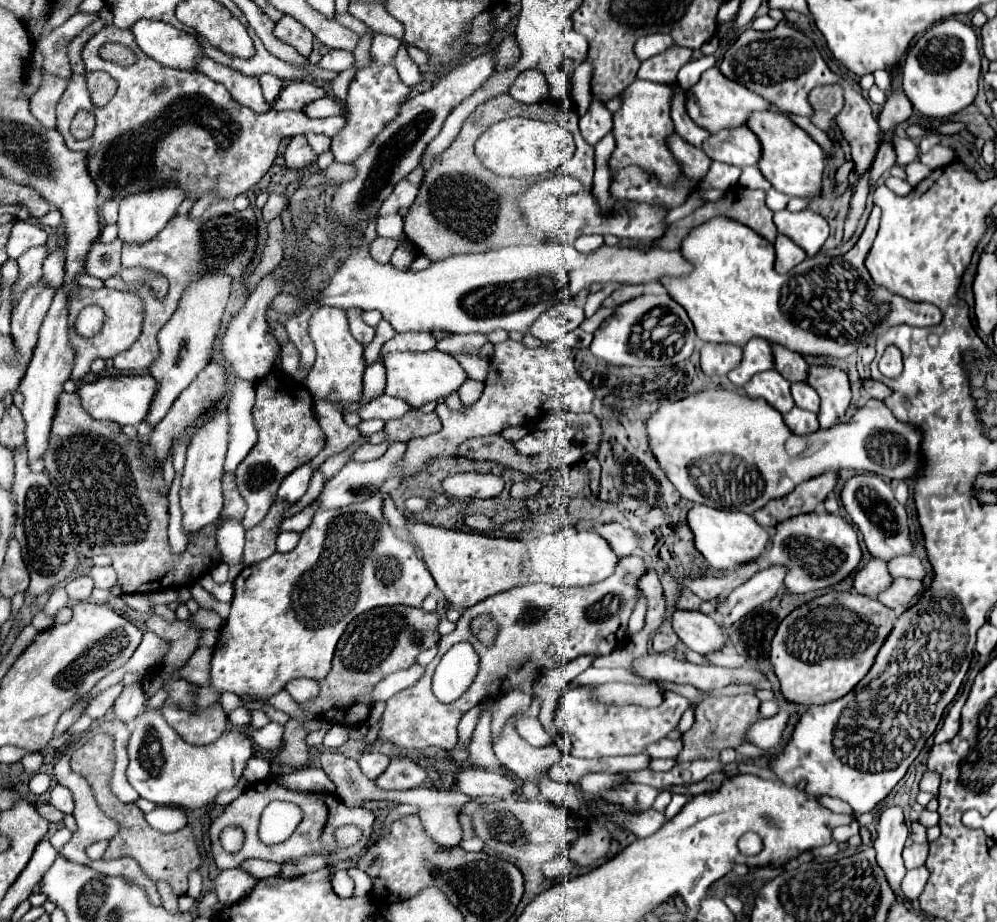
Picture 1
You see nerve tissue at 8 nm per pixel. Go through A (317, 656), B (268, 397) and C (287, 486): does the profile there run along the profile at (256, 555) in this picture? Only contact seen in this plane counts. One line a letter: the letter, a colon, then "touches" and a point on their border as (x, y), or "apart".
A: touches (266, 558)
B: touches (263, 517)
C: touches (284, 502)

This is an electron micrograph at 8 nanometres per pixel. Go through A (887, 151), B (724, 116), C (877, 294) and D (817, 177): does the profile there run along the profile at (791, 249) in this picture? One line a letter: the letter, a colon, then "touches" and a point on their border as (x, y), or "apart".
A: apart
B: apart
C: touches (773, 263)
D: apart

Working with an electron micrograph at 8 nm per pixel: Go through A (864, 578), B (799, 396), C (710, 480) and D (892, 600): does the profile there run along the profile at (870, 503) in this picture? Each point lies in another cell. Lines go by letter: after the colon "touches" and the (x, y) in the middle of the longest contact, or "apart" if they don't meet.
A: touches (879, 558)
B: apart
C: touches (873, 473)
D: apart

